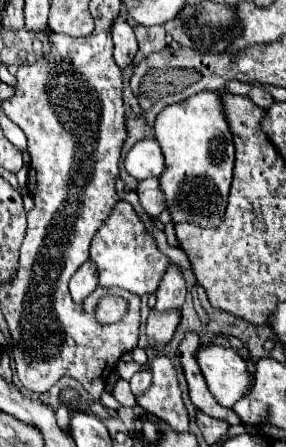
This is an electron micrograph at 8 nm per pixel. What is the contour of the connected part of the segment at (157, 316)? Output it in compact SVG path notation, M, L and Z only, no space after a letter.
M151 309L147 319L149 345L157 345L161 349L173 337L179 321L181 321L181 309L171 309L171 311Z

